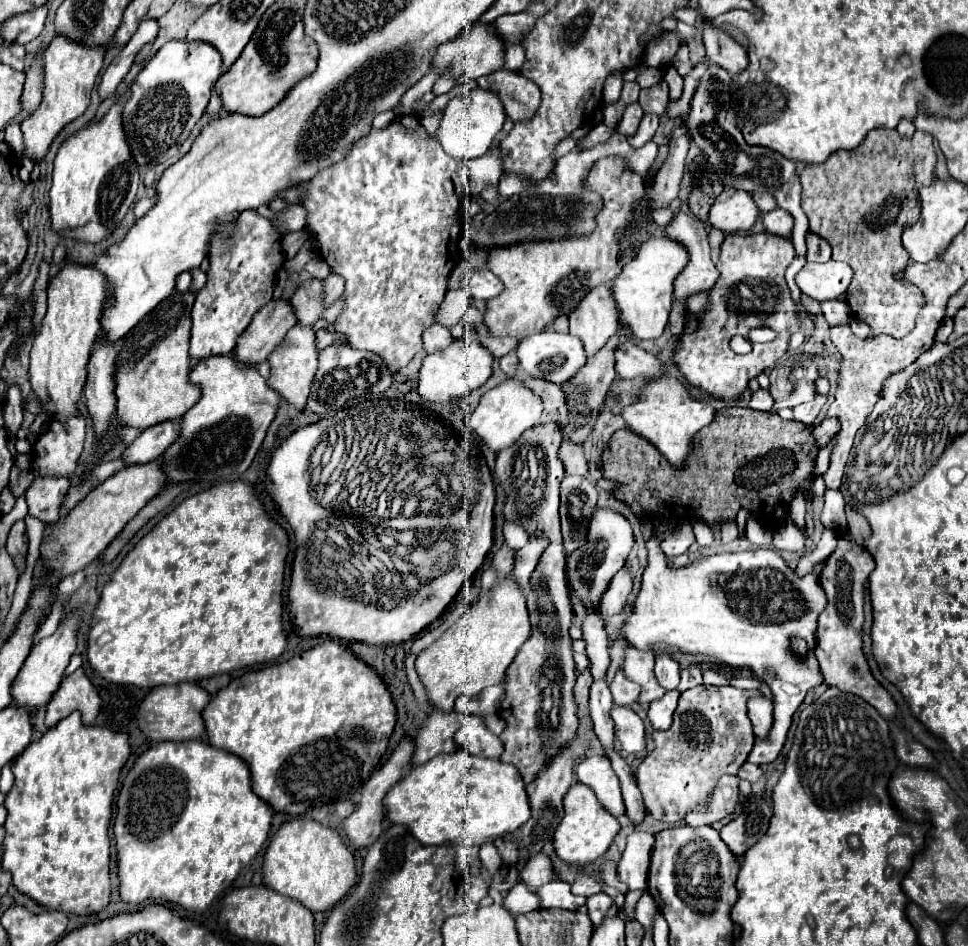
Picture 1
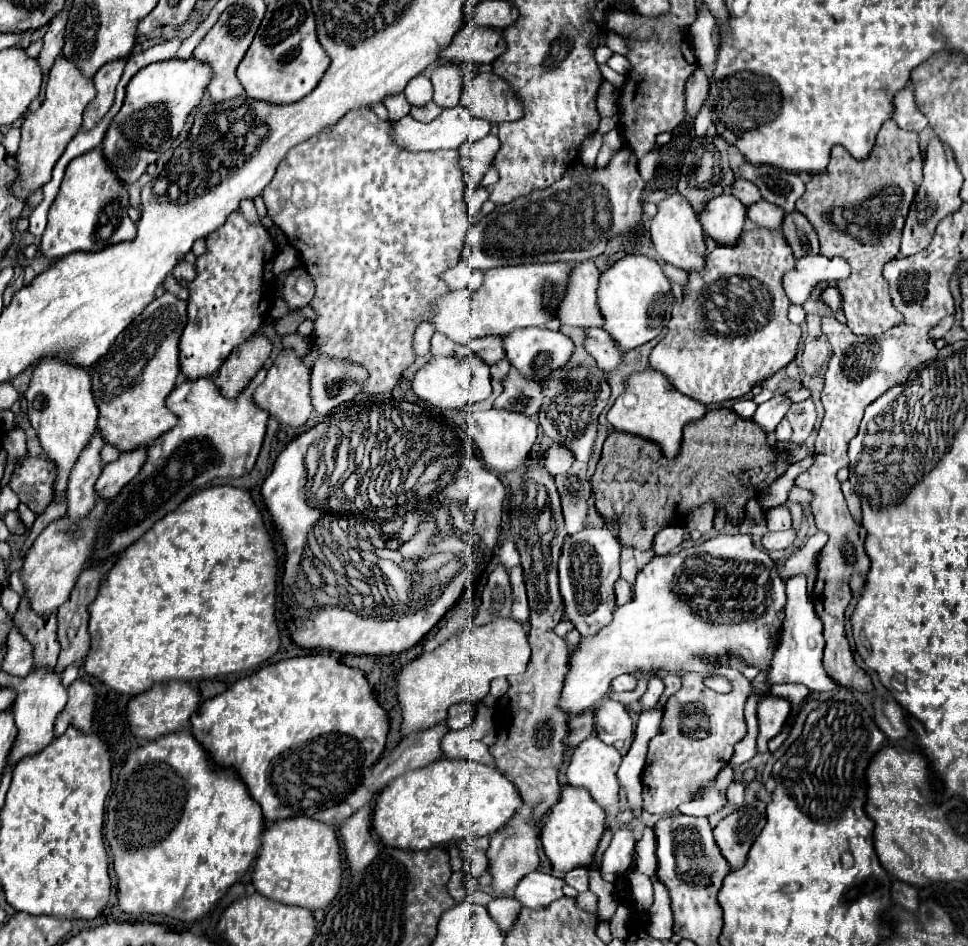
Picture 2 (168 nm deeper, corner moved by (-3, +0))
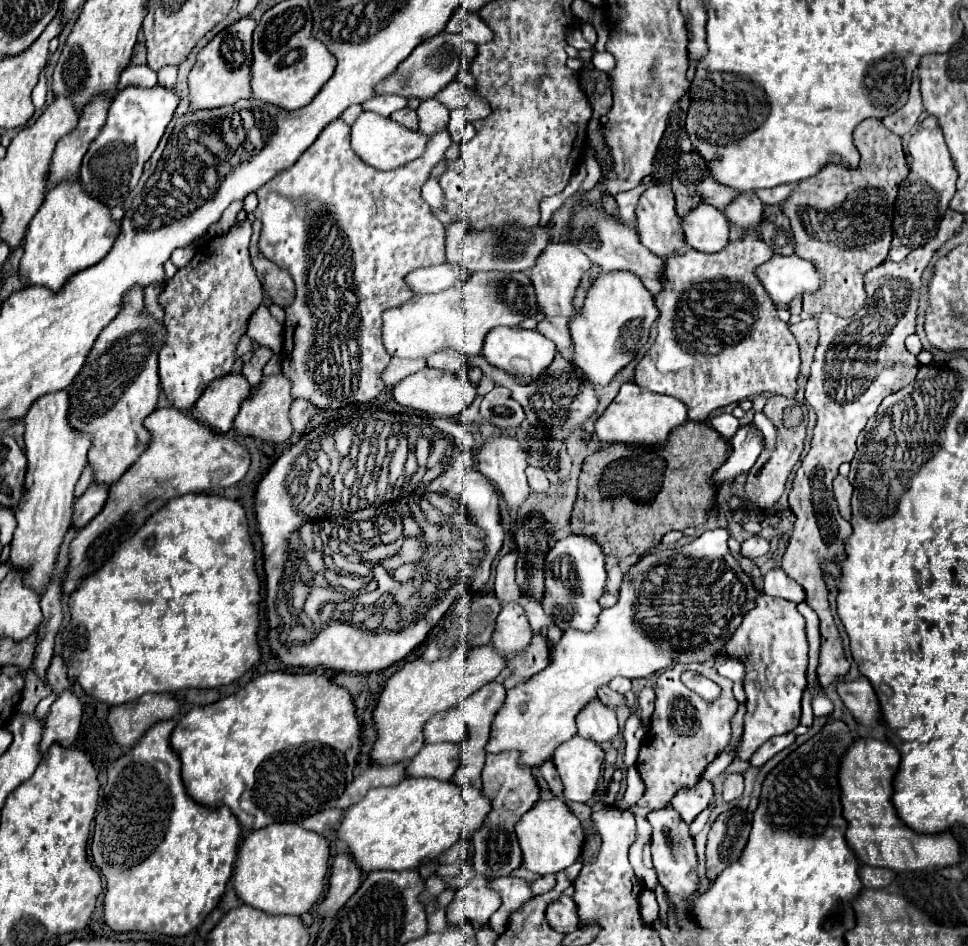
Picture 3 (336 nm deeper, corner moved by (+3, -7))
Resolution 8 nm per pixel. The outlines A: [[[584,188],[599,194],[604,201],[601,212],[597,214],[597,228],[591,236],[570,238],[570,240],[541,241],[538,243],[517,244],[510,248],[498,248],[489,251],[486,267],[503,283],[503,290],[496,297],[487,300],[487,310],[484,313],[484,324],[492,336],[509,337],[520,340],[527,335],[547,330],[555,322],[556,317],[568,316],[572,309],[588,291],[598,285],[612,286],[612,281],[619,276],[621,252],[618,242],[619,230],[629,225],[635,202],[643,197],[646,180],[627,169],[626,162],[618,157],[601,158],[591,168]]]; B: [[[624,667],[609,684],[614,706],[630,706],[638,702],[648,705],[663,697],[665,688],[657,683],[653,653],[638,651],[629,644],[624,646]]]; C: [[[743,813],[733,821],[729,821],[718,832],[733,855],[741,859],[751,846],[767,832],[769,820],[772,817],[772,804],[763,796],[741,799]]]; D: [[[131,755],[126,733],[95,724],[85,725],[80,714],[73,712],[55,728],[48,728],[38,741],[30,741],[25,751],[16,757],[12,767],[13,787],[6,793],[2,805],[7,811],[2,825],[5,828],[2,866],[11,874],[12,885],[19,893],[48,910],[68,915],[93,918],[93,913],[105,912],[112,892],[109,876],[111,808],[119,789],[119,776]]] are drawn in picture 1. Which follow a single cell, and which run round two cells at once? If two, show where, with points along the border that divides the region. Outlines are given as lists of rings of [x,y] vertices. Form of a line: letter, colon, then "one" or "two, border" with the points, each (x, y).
A: one
B: two, border (622, 670), (630, 680), (635, 681), (639, 685), (637, 701)
C: one
D: one

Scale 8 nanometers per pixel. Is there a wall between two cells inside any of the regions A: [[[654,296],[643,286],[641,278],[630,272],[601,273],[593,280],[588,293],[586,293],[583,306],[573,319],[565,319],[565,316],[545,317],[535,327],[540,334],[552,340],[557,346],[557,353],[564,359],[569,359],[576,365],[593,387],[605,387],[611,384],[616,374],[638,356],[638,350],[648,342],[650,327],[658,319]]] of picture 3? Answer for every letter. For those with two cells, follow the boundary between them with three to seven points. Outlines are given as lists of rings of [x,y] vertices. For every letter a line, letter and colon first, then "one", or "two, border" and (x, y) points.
A: two, border (570, 320), (568, 322), (570, 336), (569, 358)

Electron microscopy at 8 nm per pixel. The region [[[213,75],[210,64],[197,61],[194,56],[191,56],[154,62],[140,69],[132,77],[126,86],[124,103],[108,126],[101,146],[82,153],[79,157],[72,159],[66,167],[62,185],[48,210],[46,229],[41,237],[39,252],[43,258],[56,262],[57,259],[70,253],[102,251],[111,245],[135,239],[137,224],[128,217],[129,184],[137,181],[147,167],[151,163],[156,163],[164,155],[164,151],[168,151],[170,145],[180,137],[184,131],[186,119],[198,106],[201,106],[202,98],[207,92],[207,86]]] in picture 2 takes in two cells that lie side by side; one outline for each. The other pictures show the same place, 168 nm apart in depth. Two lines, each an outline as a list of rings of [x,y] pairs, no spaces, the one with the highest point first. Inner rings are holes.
[[[190,58],[154,62],[140,69],[125,90],[124,103],[108,126],[101,148],[107,164],[125,184],[133,184],[180,137],[191,113],[201,106],[214,72],[210,64]]]
[[[101,146],[72,159],[62,179],[58,194],[50,205],[47,224],[41,237],[39,252],[43,258],[57,259],[78,251],[97,252],[129,242],[137,235],[137,224],[128,217],[129,184],[125,184],[107,164]]]

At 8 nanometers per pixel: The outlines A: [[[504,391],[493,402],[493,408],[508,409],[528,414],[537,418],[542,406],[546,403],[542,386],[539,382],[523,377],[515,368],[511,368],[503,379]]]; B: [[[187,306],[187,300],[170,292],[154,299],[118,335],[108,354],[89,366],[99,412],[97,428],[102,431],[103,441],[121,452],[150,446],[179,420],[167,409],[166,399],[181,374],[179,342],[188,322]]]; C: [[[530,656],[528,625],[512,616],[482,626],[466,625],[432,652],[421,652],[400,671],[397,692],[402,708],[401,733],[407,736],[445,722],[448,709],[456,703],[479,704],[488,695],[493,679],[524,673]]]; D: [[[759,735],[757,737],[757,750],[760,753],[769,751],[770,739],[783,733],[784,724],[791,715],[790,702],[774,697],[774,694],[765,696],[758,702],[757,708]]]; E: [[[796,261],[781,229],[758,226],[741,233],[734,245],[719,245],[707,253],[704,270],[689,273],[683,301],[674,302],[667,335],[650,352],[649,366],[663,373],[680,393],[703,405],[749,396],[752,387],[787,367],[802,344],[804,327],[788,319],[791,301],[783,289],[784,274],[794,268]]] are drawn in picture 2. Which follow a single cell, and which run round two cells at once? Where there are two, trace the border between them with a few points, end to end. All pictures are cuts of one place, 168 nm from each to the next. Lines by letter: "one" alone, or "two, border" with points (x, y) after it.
A: one
B: one
C: one
D: one
E: one

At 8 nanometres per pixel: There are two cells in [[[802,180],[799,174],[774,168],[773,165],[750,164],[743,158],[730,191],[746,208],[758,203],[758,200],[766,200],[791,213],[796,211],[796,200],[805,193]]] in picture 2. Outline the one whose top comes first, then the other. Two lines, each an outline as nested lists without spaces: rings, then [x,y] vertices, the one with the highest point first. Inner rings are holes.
[[[745,158],[742,159],[735,178],[752,181],[762,192],[763,200],[778,205],[787,213],[796,211],[796,200],[805,193],[805,183],[799,174],[774,168],[773,165],[750,164]]]
[[[735,178],[735,183],[730,191],[734,198],[738,198],[746,208],[758,203],[758,200],[763,200],[762,192],[759,192],[757,185],[745,178]]]

